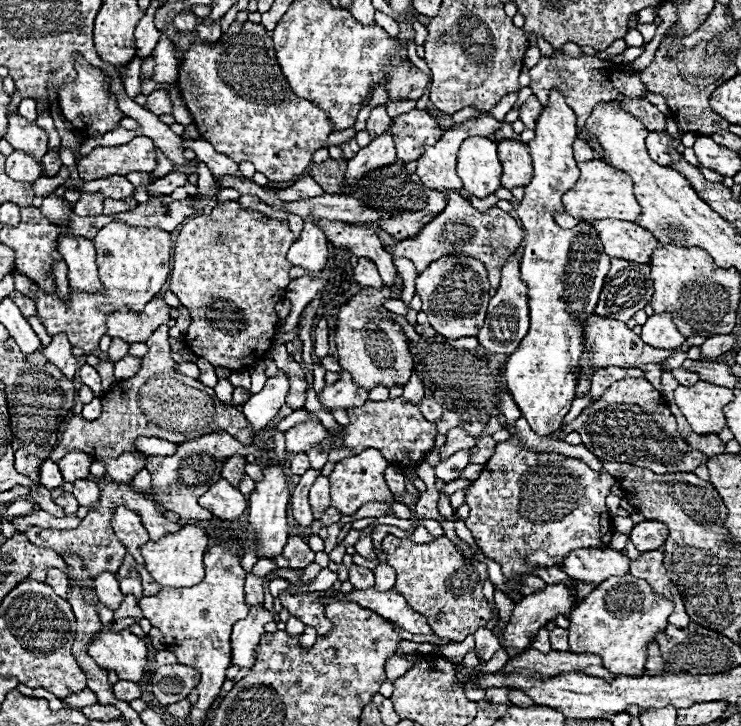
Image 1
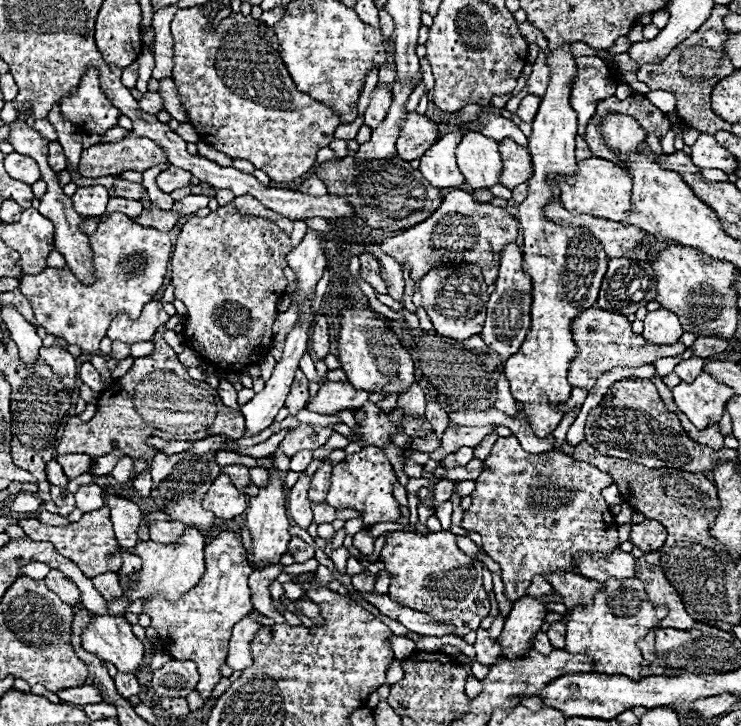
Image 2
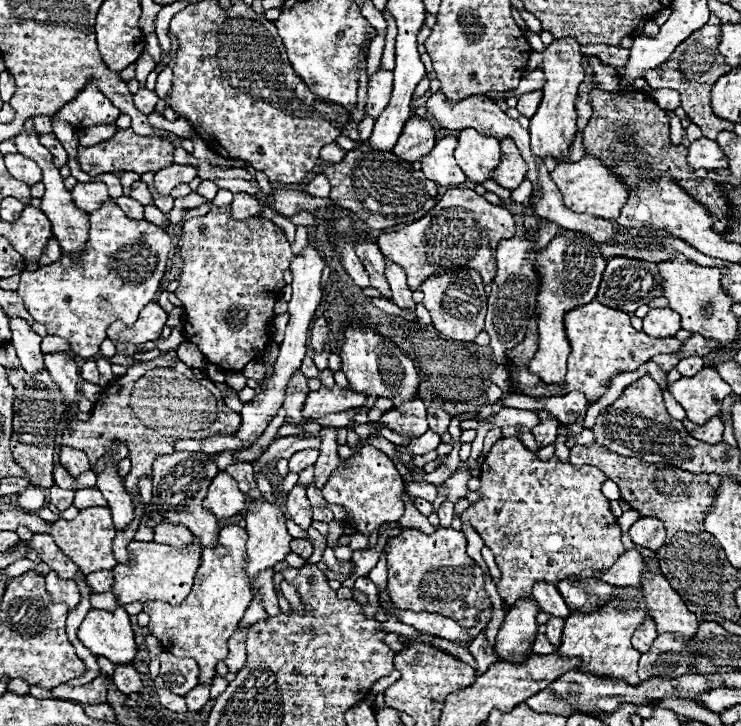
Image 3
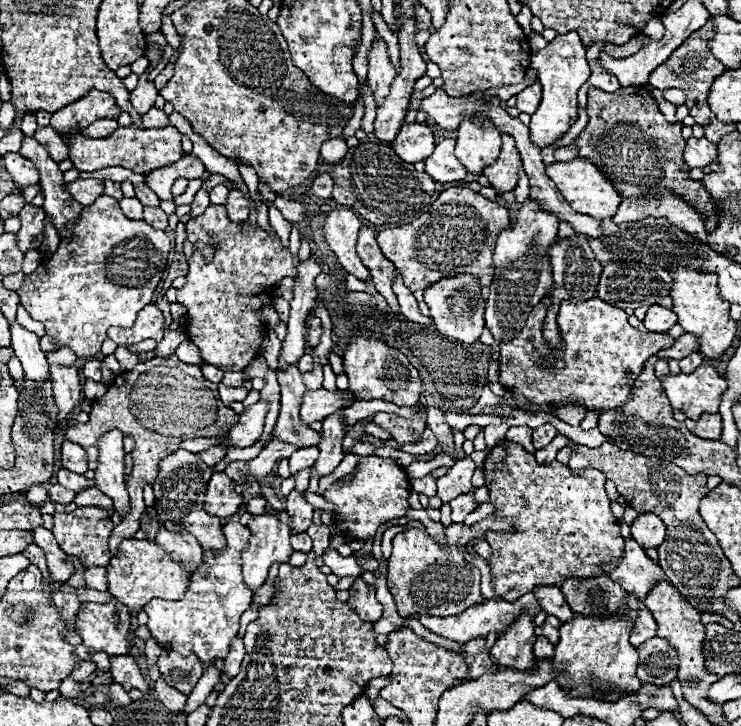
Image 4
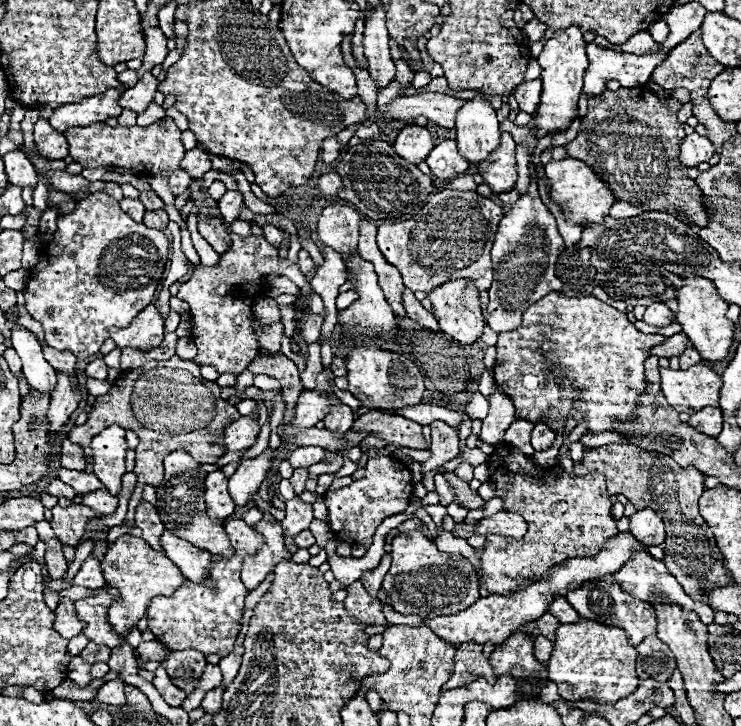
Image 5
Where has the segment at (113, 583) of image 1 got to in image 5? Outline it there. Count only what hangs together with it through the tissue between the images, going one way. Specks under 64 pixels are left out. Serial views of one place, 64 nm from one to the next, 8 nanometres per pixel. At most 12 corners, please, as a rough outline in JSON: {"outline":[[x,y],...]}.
{"outline":[[90,554],[76,574],[76,586],[102,588],[100,562]]}

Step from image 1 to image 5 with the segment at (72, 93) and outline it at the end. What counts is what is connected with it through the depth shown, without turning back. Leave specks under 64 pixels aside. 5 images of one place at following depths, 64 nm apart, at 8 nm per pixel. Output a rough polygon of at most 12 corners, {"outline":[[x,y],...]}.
{"outline":[[126,84],[76,104],[58,106],[50,124],[72,126],[118,118]]}

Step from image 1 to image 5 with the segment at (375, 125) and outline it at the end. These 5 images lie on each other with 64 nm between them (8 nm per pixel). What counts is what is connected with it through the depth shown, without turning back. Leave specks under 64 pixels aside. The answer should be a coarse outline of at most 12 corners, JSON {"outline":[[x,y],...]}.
{"outline":[[382,2],[366,22],[364,56],[378,88],[396,76]]}

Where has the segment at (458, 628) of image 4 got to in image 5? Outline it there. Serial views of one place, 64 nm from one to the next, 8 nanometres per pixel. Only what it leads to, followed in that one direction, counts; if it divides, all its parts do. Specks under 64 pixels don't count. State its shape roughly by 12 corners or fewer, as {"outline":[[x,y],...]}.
{"outline":[[630,532],[602,552],[556,564],[510,594],[482,596],[424,622],[456,648],[500,646],[594,576],[618,572],[638,548]]}

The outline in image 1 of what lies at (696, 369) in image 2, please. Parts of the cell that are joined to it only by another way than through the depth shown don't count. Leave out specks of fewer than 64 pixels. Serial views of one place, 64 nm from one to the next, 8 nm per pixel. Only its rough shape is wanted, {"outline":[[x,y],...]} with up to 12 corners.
{"outline":[[674,368],[674,374],[680,384],[698,382],[698,372]]}

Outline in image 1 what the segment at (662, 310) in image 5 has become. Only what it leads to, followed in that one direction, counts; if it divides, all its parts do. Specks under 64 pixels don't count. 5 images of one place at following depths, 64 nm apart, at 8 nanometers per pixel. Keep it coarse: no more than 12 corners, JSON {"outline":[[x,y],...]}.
{"outline":[[670,312],[652,314],[642,340],[654,348],[676,350],[684,336]]}

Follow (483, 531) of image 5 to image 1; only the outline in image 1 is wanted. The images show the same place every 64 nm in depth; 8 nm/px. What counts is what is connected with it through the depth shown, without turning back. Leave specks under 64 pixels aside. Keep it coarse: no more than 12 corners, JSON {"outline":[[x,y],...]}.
{"outline":[[388,534],[394,590],[440,638],[462,642],[492,616],[486,564],[446,536]]}

